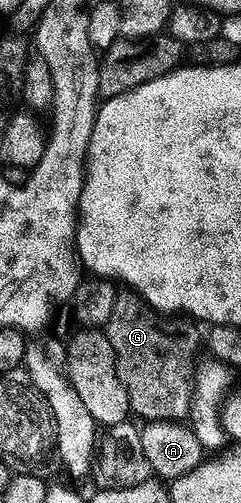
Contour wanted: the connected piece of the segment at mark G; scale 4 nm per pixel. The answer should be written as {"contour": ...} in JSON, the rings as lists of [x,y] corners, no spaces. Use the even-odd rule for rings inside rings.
{"contour":[[[117,291],[114,314],[110,314],[106,331],[110,346],[114,346],[118,378],[122,386],[126,386],[126,398],[133,417],[141,416],[141,421],[144,422],[184,422],[189,419],[192,400],[196,394],[196,359],[200,356],[200,348],[202,352],[202,332],[195,327],[199,328],[195,323],[156,311],[137,292]]]}

